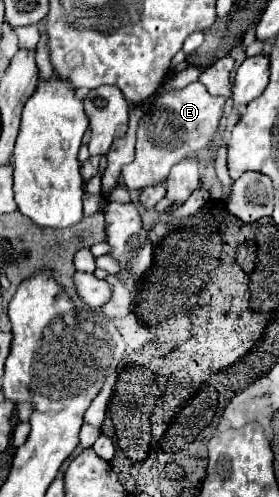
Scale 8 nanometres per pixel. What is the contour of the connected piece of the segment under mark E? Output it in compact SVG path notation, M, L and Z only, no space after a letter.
M191 82L183 90L169 90L149 104L139 120L135 160L121 172L129 190L141 190L147 186L163 184L171 168L187 158L195 158L201 150L209 148L223 118L227 98L211 96L201 82Z

